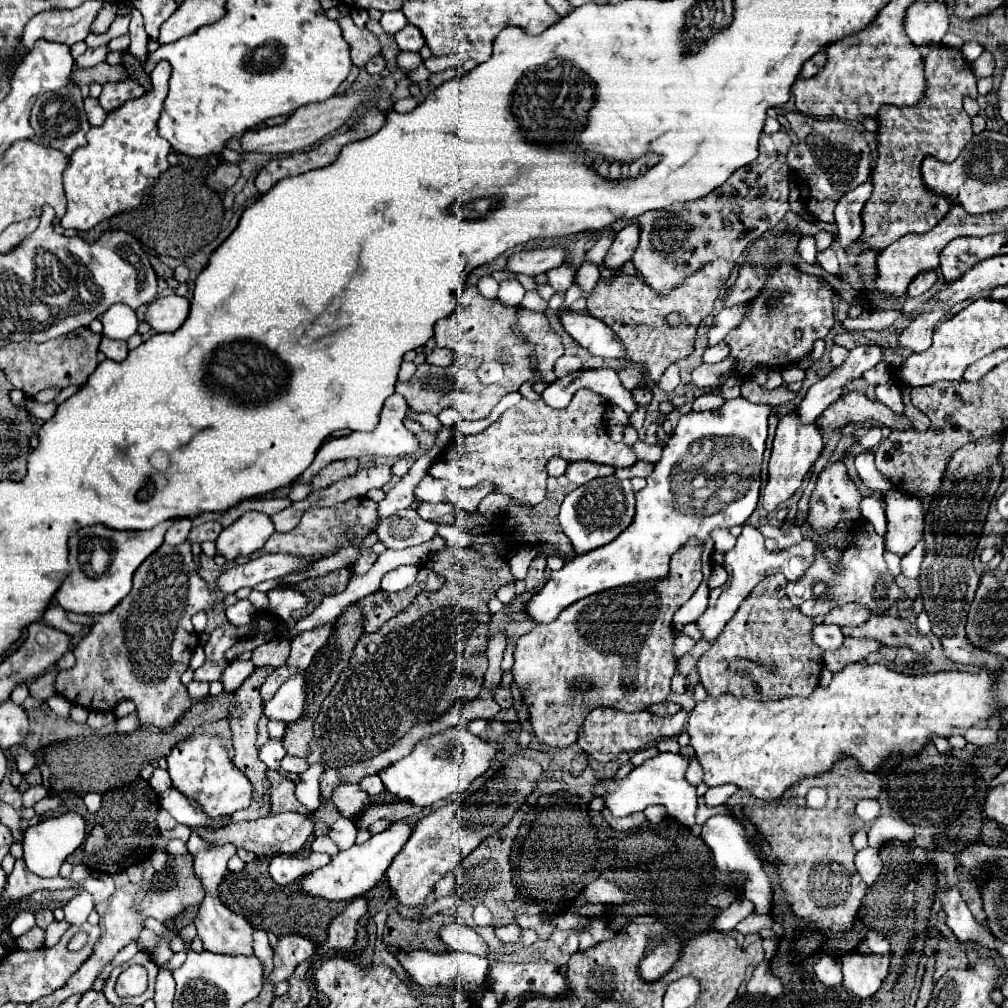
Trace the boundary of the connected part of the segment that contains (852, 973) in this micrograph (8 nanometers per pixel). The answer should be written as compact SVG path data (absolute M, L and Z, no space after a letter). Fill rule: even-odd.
M847 953L841 957L843 963L843 985L859 999L869 999L877 993L883 979L887 977L891 955L859 955Z

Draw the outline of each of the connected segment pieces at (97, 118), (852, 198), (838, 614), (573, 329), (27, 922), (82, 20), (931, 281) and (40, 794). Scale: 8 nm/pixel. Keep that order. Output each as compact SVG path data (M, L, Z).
M87 97L87 99L85 99L85 113L87 113L87 119L89 119L89 123L91 123L93 127L103 125L103 121L105 121L105 117L107 117L105 109L103 109L103 107L99 105L99 101L93 99L93 97Z
M871 181L865 185L859 185L851 193L847 193L843 199L839 199L839 203L835 207L835 223L839 227L837 241L843 249L847 249L851 243L855 243L863 233L861 211L863 211L863 205L867 203L871 191L873 191Z
M847 603L843 607L837 607L837 609L831 609L827 615L825 615L825 625L829 623L835 623L839 627L855 627L855 625L861 625L865 623L867 619L871 617L871 613L857 605L857 603Z
M561 311L559 313L561 325L563 329L587 351L591 351L593 355L599 355L603 359L609 361L623 361L623 343L619 341L619 337L607 327L603 325L599 319L595 319L593 315L587 315L585 311Z
M21 911L21 913L13 919L13 923L9 925L7 933L9 933L13 939L17 939L17 937L21 937L23 933L27 933L31 927L35 927L35 917L33 917L33 913L31 913L31 911Z
M85 1L75 9L51 9L35 15L23 31L23 47L31 51L35 41L47 39L53 43L73 45L89 35L89 25L101 9L103 1Z
M927 271L927 273L919 273L913 281L911 281L911 285L909 285L909 297L917 297L917 295L923 295L925 291L929 291L935 283L937 283L937 279L939 279L939 275L935 273L935 271Z
M41 785L37 787L29 787L25 793L23 793L23 807L33 807L37 801L41 801L45 797L45 789Z

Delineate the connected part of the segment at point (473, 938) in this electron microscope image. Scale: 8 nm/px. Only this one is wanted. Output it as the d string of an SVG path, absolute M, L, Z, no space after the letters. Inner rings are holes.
M445 925L439 931L439 937L451 949L459 949L459 951L467 951L467 953L475 953L475 955L487 957L485 941L473 929L465 927L465 925Z

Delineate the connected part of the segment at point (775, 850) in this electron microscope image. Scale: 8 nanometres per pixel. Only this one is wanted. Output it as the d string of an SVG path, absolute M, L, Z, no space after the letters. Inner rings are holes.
M843 759L835 771L799 781L795 787L785 791L783 801L775 807L761 799L753 799L747 791L733 793L725 805L745 828L753 848L767 850L767 855L771 855L769 861L781 875L781 891L785 893L793 914L817 923L821 929L829 929L833 923L849 925L857 919L857 909L861 907L867 885L853 863L857 851L851 845L851 837L865 827L865 823L855 815L855 805L859 799L877 799L879 789L881 781L875 773L861 771L855 765L855 759ZM811 787L823 787L827 791L827 803L823 809L807 807L805 797ZM756 833L763 837L766 848L753 842Z

